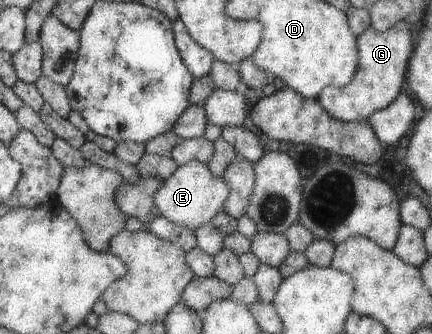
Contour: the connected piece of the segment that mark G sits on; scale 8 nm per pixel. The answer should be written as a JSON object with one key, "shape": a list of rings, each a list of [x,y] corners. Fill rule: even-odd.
{"shape":[[[401,22],[390,26],[388,31],[377,32],[371,27],[364,30],[364,34],[358,37],[360,50],[360,64],[354,80],[346,86],[326,87],[317,100],[337,120],[345,122],[364,122],[370,120],[373,114],[382,111],[394,104],[394,100],[401,95],[400,90],[404,86],[404,76],[408,76],[410,61],[416,49],[412,42],[410,26]]]}

